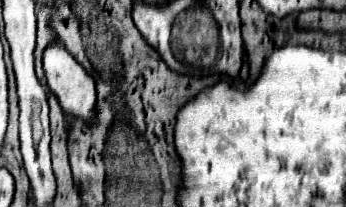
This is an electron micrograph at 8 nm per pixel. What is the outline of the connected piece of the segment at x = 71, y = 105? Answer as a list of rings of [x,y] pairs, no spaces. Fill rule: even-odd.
[[[55,42],[51,44],[45,54],[43,54],[43,68],[45,68],[45,78],[49,84],[49,90],[57,96],[61,108],[69,116],[77,116],[85,122],[89,122],[95,116],[97,108],[97,96],[95,96],[95,78],[65,50],[63,44]]]

